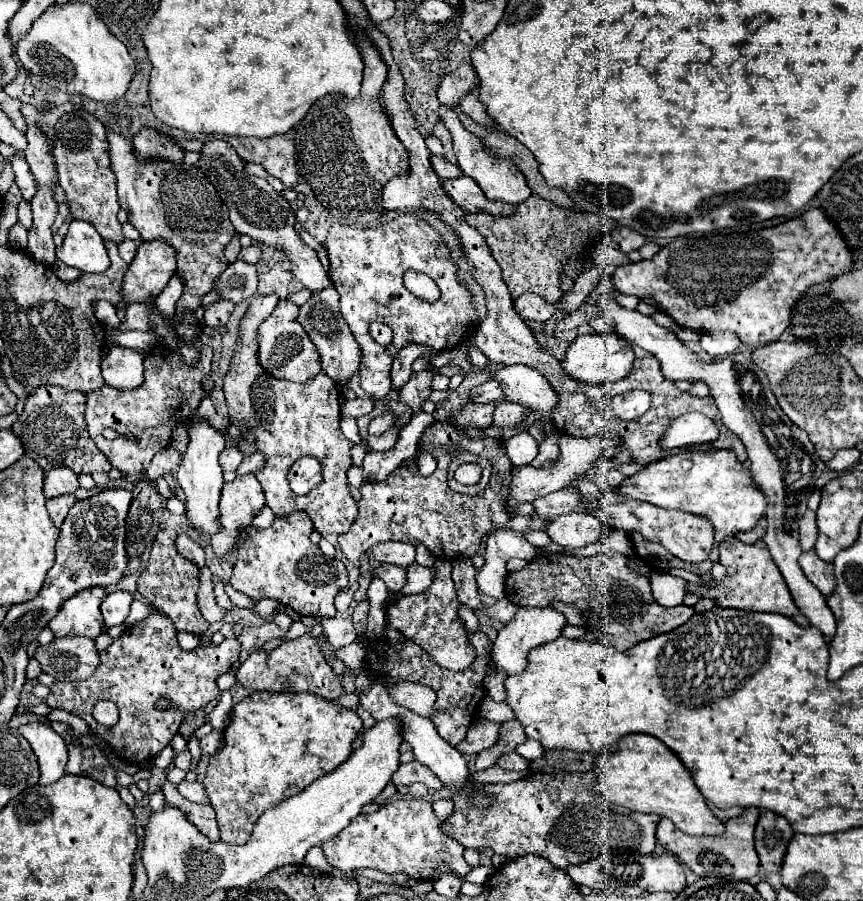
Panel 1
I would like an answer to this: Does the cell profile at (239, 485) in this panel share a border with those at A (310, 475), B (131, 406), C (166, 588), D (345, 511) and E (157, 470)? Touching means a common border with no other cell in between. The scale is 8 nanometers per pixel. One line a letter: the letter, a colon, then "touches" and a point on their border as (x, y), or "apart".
A: apart
B: apart
C: apart
D: touches (262, 487)
E: apart

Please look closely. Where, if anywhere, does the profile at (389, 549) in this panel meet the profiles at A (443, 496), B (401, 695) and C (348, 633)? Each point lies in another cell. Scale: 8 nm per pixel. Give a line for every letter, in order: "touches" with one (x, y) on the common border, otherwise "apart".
A: touches (391, 540)
B: apart
C: apart

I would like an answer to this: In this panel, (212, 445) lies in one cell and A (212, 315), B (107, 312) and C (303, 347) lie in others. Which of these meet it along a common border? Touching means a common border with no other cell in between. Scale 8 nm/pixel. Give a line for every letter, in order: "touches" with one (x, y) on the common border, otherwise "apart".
A: apart
B: apart
C: apart

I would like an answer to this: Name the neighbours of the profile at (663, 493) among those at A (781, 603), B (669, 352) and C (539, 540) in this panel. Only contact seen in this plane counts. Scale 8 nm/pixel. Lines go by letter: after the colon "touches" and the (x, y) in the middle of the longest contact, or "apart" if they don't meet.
A: touches (726, 537)
B: touches (759, 486)
C: apart

